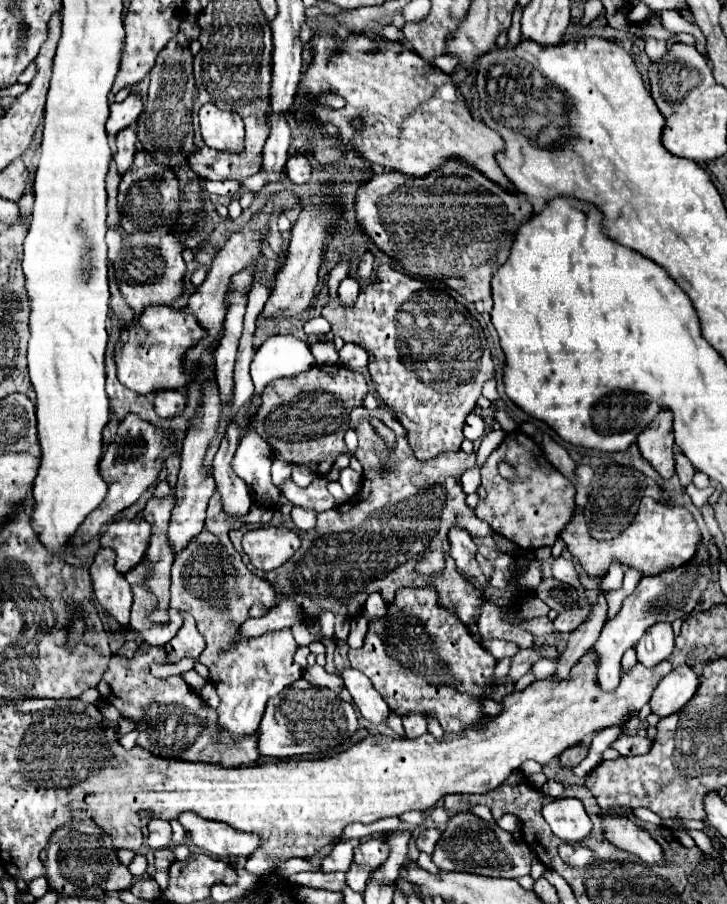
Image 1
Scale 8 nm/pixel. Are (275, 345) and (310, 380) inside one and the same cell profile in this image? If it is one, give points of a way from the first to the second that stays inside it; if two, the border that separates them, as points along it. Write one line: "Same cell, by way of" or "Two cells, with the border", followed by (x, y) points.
Two cells, with the border (250, 421), (257, 412), (259, 395), (270, 382), (278, 378), (298, 376), (298, 374), (302, 374), (302, 372), (306, 372), (306, 370), (316, 365)

